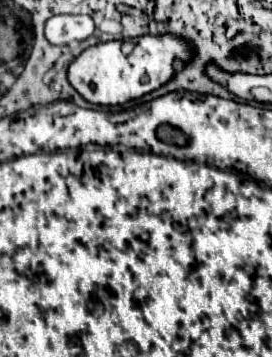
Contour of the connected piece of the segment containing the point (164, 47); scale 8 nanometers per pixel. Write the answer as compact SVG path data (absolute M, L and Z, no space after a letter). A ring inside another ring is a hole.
M142 35L130 39L130 55L122 53L122 41L106 41L82 51L68 69L68 81L72 87L94 105L124 105L130 99L138 99L154 89L160 89L174 75L174 59L180 59L182 65L188 65L196 57L196 47L190 41L184 41L178 35Z

